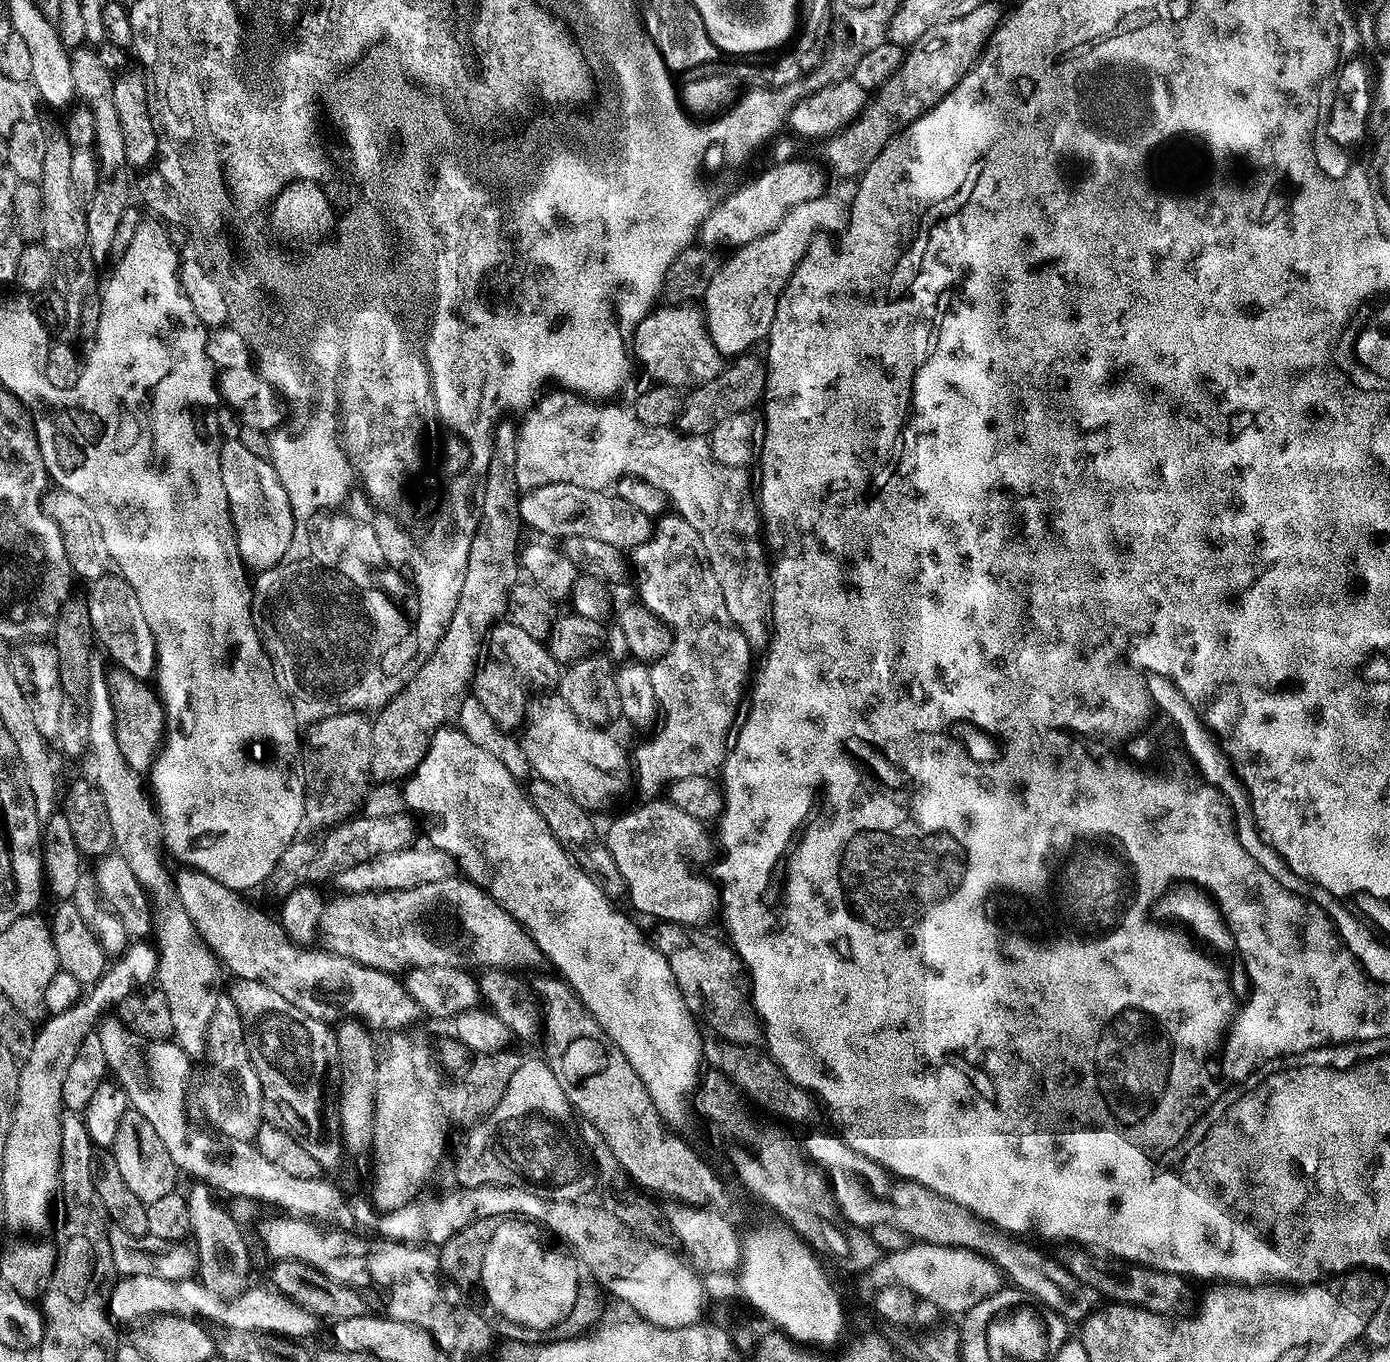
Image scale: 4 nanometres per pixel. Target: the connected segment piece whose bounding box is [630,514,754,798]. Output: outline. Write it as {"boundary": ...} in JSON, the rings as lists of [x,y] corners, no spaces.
{"boundary":[[[664,514],[655,521],[649,540],[631,549],[630,564],[633,569],[636,567],[636,576],[640,579],[639,603],[645,604],[672,630],[670,650],[649,667],[650,682],[654,686],[664,728],[657,727],[657,732],[649,740],[637,746],[636,756],[634,752],[635,783],[640,783],[645,797],[654,798],[678,778],[711,777],[712,771],[723,765],[734,725],[746,700],[746,685],[750,680],[748,667],[752,664],[754,652],[749,648],[742,630],[738,630],[730,618],[730,610],[726,610],[726,598],[722,598],[722,586],[718,578],[714,578],[702,538],[698,538],[694,526],[690,526],[690,522],[683,520],[679,514]]]}

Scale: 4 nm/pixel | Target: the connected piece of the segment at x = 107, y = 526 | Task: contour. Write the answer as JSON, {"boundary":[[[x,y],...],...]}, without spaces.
{"boundary":[[[152,218],[141,219],[137,228],[133,230],[133,236],[130,238],[128,245],[122,248],[119,253],[120,261],[116,264],[116,269],[112,272],[112,277],[109,278],[104,292],[100,296],[101,302],[101,320],[98,322],[98,328],[96,336],[90,340],[90,346],[92,349],[88,352],[88,360],[86,356],[86,361],[84,367],[81,369],[80,377],[78,382],[70,390],[64,390],[62,394],[62,403],[60,403],[60,408],[64,408],[64,412],[68,412],[68,416],[72,416],[72,420],[60,420],[60,424],[48,424],[48,436],[36,436],[38,438],[38,446],[42,450],[42,462],[44,463],[44,469],[48,471],[51,483],[57,488],[65,488],[70,490],[70,494],[74,494],[78,498],[82,498],[82,502],[86,502],[86,506],[90,506],[92,511],[92,517],[98,522],[98,526],[102,526],[102,539],[106,541],[106,550],[110,550],[110,558],[112,559],[112,564],[115,567],[120,567],[118,569],[119,575],[124,578],[126,582],[133,587],[134,592],[138,596],[139,605],[142,606],[142,611],[146,616],[146,622],[149,623],[150,633],[156,639],[156,667],[158,678],[160,676],[161,680],[164,682],[158,687],[158,695],[160,697],[160,703],[164,705],[164,715],[166,717],[166,735],[164,737],[163,747],[161,747],[157,757],[152,762],[152,767],[150,769],[150,777],[152,776],[152,788],[150,784],[150,792],[154,797],[154,805],[158,813],[158,819],[160,822],[160,831],[162,833],[162,844],[168,852],[176,860],[181,860],[179,863],[181,865],[195,868],[197,872],[204,872],[210,878],[217,880],[222,886],[226,886],[231,891],[237,894],[244,894],[247,888],[256,888],[259,884],[263,885],[267,881],[268,876],[274,869],[276,869],[276,863],[282,858],[282,854],[286,854],[286,850],[292,845],[293,840],[297,839],[298,833],[296,832],[300,828],[300,824],[305,823],[304,819],[304,781],[302,779],[302,773],[298,767],[298,761],[302,755],[302,725],[296,720],[296,715],[294,714],[294,706],[290,706],[290,702],[286,697],[284,697],[283,692],[281,692],[280,687],[276,684],[276,679],[274,678],[274,670],[272,669],[272,659],[270,659],[264,652],[264,647],[260,641],[260,635],[256,633],[256,627],[252,621],[252,589],[254,587],[253,581],[250,579],[249,569],[245,567],[243,561],[240,559],[238,542],[236,541],[235,526],[232,524],[231,510],[228,505],[226,486],[222,486],[220,481],[220,444],[218,443],[217,433],[214,431],[213,417],[210,415],[200,417],[196,416],[196,411],[199,408],[212,408],[215,409],[217,405],[221,403],[220,391],[217,388],[218,371],[213,364],[212,360],[208,356],[208,343],[210,339],[210,332],[207,327],[200,323],[200,319],[195,316],[194,308],[191,306],[190,302],[187,300],[187,296],[184,291],[181,291],[180,286],[180,263],[181,263],[181,253],[179,252],[177,245],[170,242],[167,231],[162,227],[159,228],[157,221]]]}

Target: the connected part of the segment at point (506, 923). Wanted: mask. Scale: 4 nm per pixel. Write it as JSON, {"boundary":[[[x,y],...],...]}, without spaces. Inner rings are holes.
{"boundary":[[[467,878],[426,882],[426,886],[414,886],[410,890],[397,892],[367,892],[358,896],[342,894],[338,898],[324,905],[318,927],[319,939],[324,939],[323,947],[332,955],[350,958],[367,968],[383,968],[392,974],[430,966],[463,970],[519,970],[542,960],[538,946],[528,937],[523,925],[517,923],[497,900],[487,896]]]}

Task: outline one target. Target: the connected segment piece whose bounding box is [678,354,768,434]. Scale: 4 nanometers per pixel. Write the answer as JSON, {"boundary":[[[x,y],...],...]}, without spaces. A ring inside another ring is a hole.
{"boundary":[[[741,354],[735,357],[716,378],[687,393],[678,417],[681,433],[709,434],[720,422],[725,422],[726,418],[755,409],[761,403],[768,374],[765,361],[752,355]]]}

